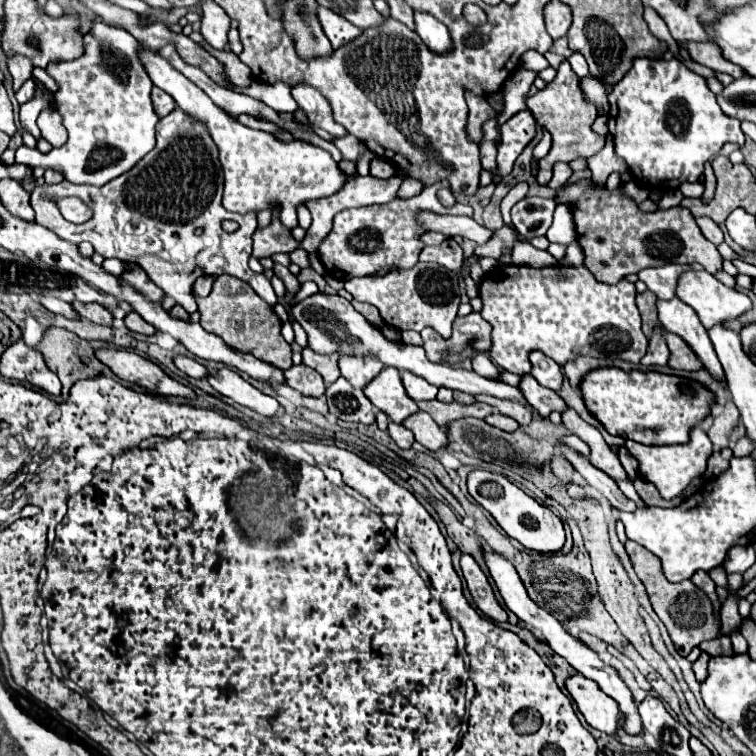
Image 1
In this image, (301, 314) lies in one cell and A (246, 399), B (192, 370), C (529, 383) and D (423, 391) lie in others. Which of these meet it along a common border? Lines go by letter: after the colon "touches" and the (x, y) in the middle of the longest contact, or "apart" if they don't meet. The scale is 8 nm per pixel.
A: apart
B: apart
C: touches (521, 392)
D: touches (421, 377)

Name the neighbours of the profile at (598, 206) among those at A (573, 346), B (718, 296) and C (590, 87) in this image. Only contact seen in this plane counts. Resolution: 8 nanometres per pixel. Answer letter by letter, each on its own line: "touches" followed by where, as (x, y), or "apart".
A: touches (597, 280)
B: touches (708, 272)
C: apart

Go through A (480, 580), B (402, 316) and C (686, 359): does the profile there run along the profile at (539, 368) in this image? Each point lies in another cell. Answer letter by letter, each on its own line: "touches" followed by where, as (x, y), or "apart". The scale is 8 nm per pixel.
A: apart
B: apart
C: apart

